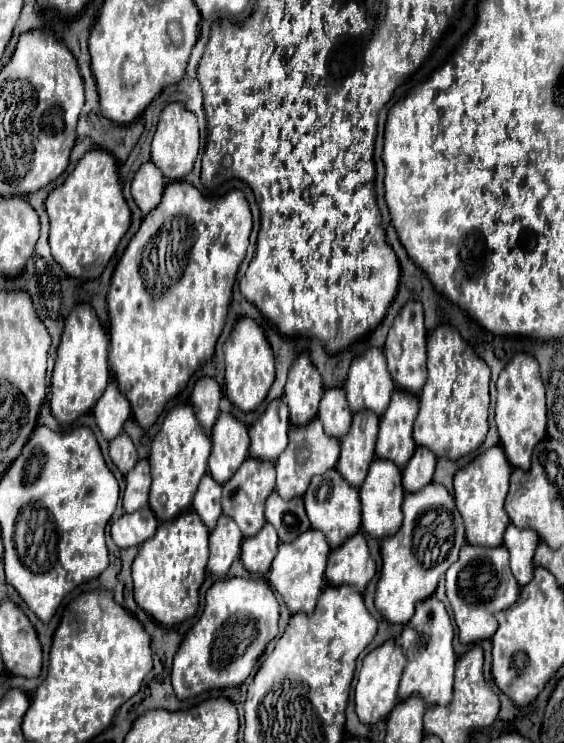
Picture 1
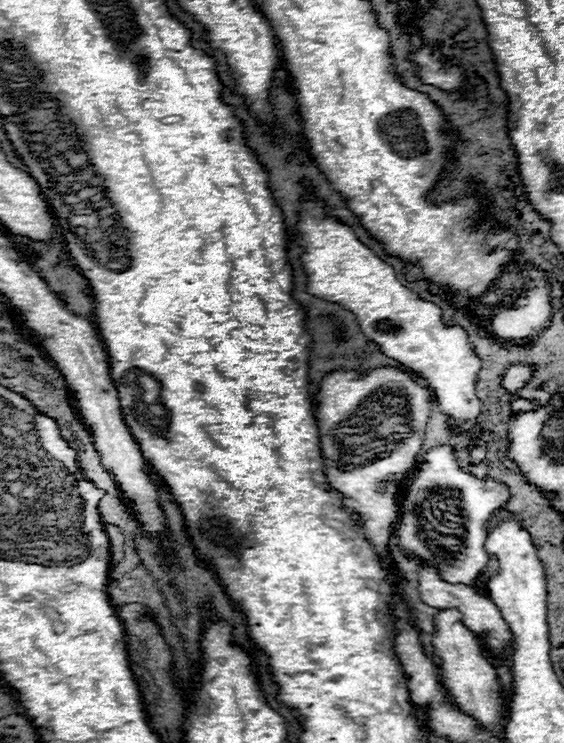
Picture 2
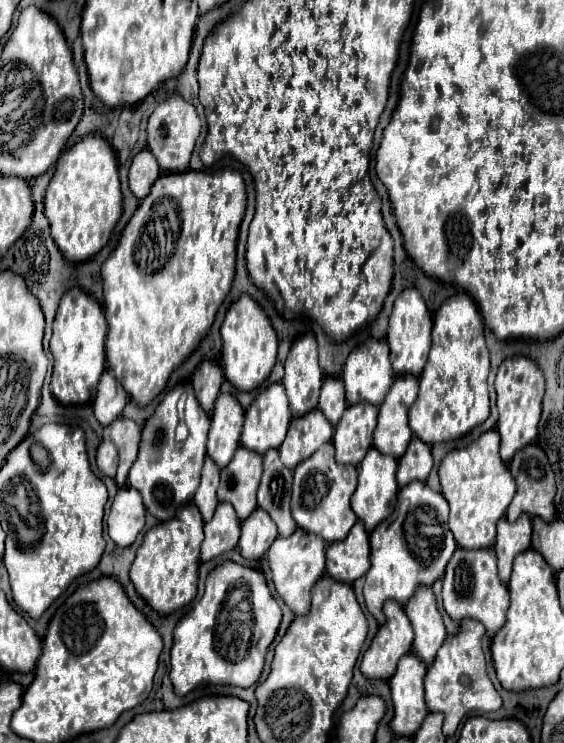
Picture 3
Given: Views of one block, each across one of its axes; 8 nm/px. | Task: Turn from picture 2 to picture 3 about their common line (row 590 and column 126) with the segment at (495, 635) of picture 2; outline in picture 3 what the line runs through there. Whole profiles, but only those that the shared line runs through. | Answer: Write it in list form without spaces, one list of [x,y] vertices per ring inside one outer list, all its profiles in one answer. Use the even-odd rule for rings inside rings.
[[[118,418],[110,428],[108,428],[108,436],[114,440],[114,444],[120,450],[120,466],[118,466],[118,474],[116,474],[116,484],[118,488],[126,486],[126,478],[128,478],[128,470],[134,464],[134,460],[138,458],[138,444],[140,444],[140,426],[132,420],[126,418]]]

